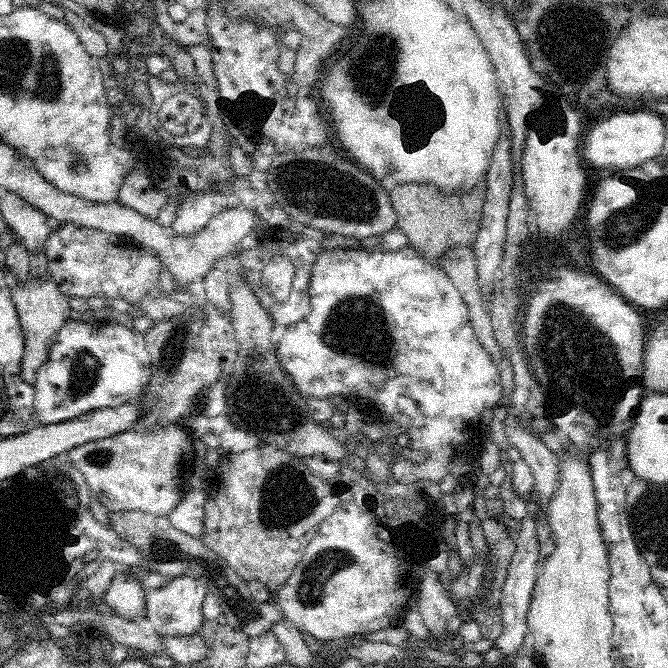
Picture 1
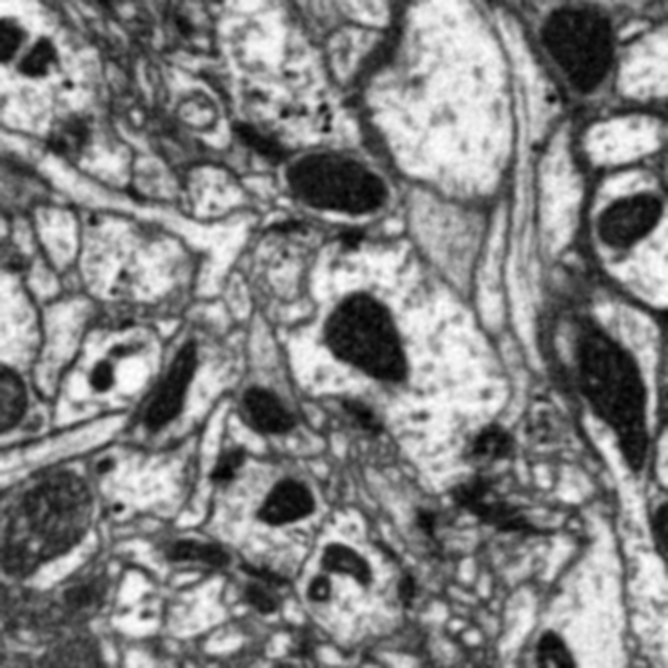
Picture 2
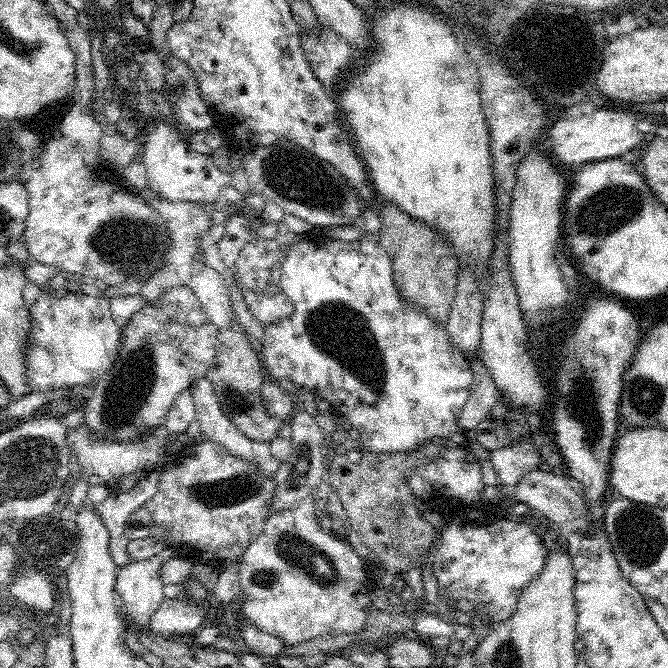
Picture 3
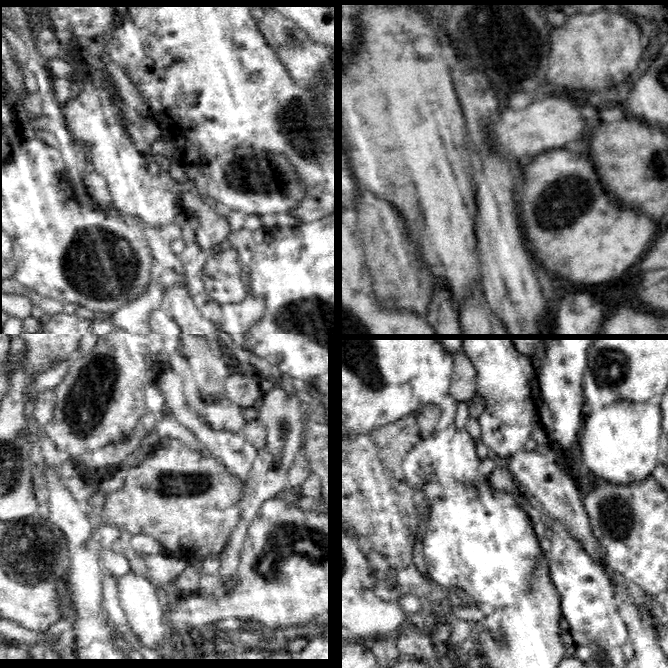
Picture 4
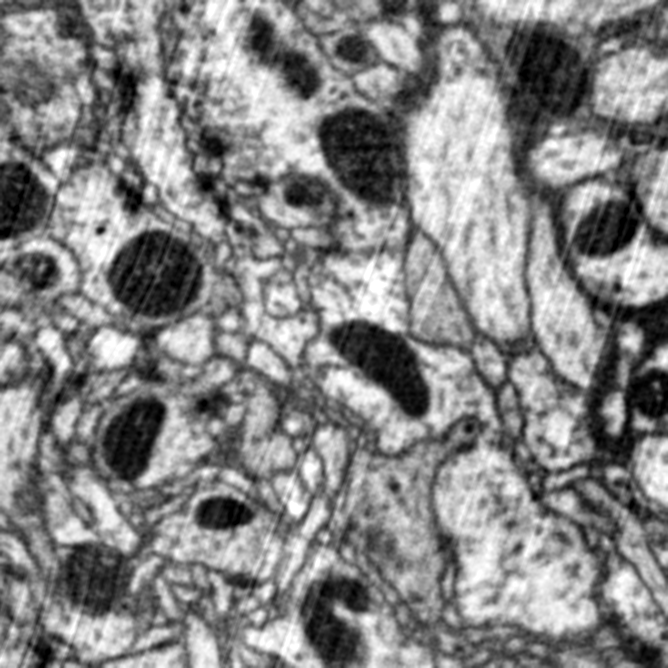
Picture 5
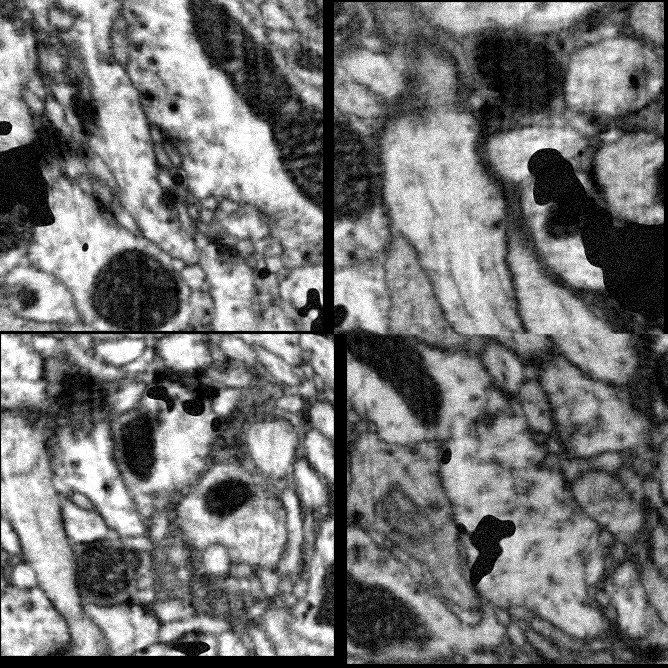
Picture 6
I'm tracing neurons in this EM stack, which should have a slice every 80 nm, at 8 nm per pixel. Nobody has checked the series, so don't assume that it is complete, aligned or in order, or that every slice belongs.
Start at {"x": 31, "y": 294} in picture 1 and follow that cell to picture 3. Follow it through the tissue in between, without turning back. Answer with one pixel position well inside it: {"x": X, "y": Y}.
{"x": 5, "y": 326}

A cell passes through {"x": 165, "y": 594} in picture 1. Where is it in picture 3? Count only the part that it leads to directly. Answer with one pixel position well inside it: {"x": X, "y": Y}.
{"x": 138, "y": 585}

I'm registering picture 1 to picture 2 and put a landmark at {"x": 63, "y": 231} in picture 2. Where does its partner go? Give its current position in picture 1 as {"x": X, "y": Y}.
{"x": 36, "y": 235}

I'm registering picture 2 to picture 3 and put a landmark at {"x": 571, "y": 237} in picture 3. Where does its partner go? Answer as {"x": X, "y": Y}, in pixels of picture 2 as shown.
{"x": 588, "y": 247}

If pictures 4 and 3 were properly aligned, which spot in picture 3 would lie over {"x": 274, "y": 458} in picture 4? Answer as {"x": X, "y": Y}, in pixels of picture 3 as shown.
{"x": 292, "y": 477}

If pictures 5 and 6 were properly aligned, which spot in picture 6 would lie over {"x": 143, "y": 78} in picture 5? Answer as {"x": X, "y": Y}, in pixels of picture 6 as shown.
{"x": 94, "y": 62}

